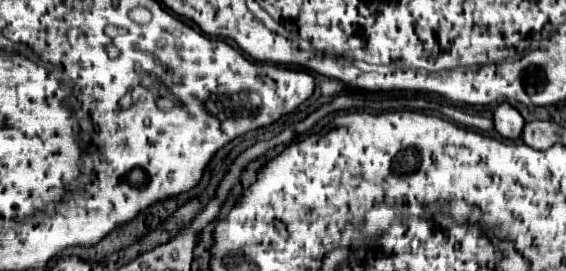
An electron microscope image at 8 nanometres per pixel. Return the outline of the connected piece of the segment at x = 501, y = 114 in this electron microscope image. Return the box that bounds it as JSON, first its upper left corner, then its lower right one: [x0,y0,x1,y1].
[493,102,525,140]

